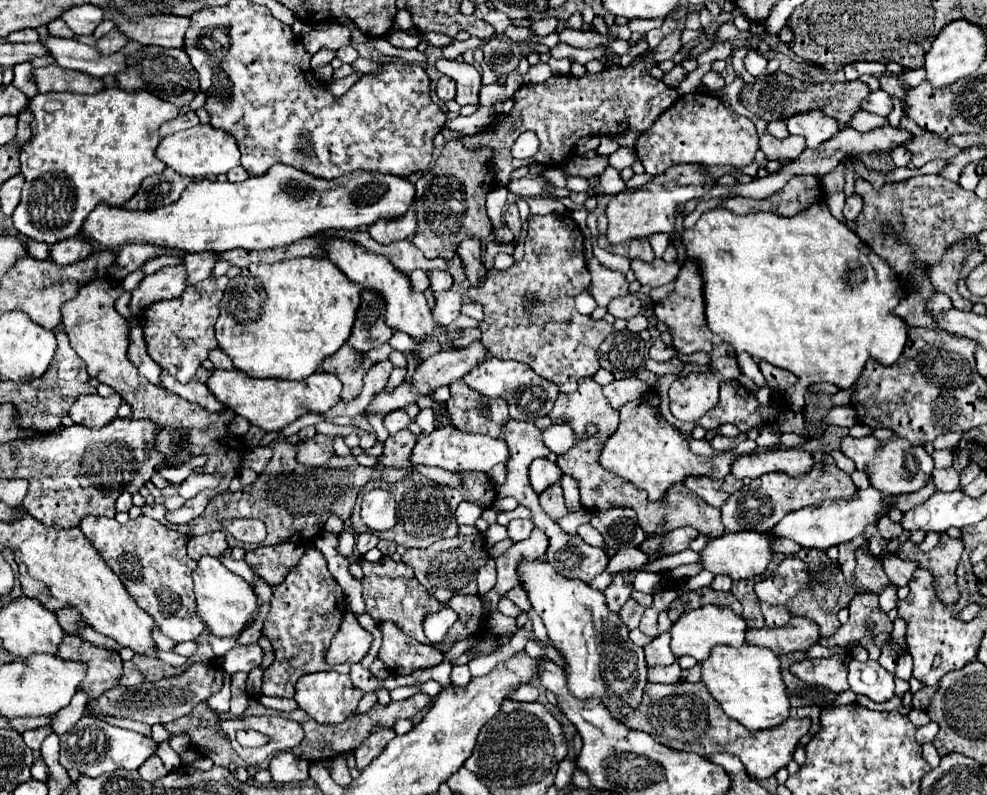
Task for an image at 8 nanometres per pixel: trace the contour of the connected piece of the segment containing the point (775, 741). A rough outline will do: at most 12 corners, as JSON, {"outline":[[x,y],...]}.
{"outline":[[647,683],[621,719],[657,743],[775,775],[809,719],[747,731],[705,683]]}

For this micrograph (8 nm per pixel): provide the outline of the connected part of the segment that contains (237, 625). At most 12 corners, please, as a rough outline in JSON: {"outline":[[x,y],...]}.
{"outline":[[217,557],[193,571],[197,613],[231,637],[257,611],[255,591]]}

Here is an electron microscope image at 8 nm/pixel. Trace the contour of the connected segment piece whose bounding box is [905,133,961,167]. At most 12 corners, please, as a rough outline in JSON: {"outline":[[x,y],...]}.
{"outline":[[933,133],[913,137],[905,147],[911,163],[923,167],[931,159],[951,159],[961,153]]}

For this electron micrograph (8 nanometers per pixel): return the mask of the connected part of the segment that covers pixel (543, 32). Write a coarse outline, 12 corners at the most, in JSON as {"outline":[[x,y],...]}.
{"outline":[[541,19],[531,23],[537,37],[547,37],[557,27],[557,19]]}

